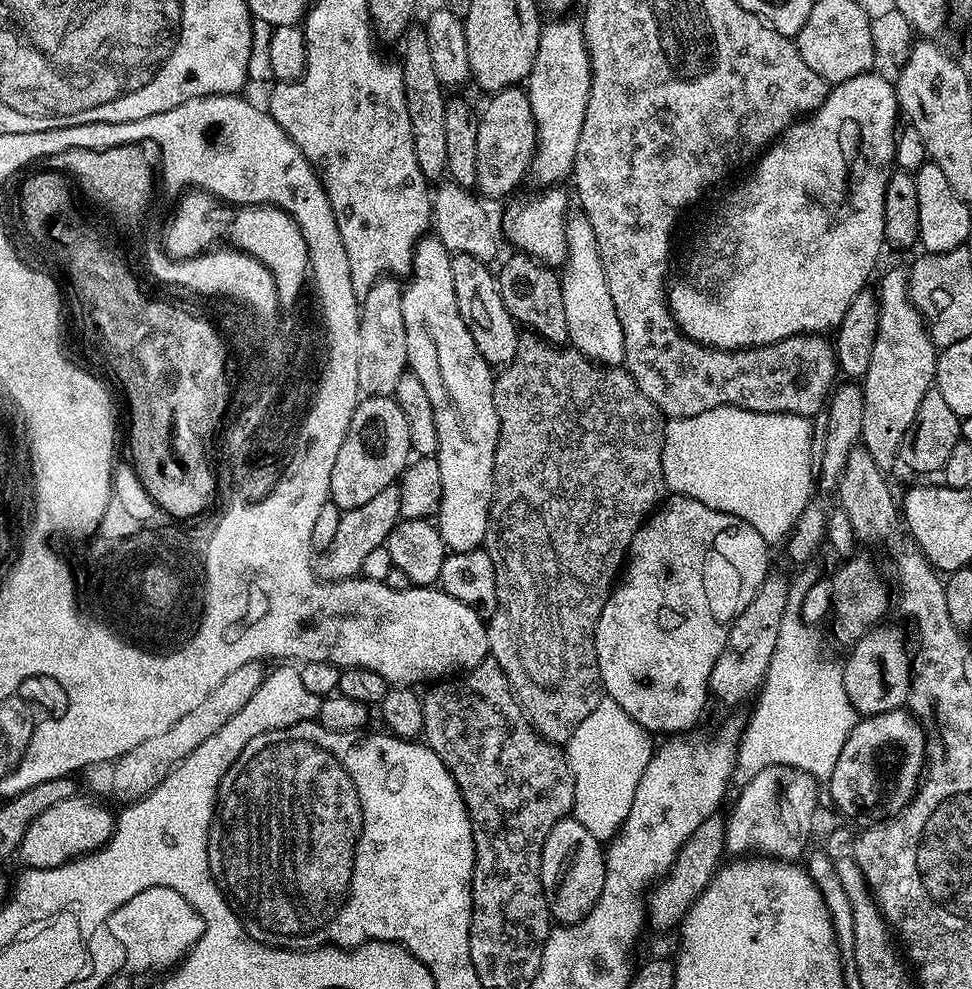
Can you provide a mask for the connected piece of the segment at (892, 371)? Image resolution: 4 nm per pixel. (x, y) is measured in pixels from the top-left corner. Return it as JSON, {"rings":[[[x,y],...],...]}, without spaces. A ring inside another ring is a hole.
{"rings":[[[892,268],[881,278],[878,299],[878,334],[874,338],[874,354],[870,354],[870,370],[866,370],[862,381],[864,409],[860,438],[877,466],[888,470],[892,463],[897,463],[902,438],[910,430],[910,422],[914,422],[918,405],[933,387],[938,349],[910,298],[905,269]]]}

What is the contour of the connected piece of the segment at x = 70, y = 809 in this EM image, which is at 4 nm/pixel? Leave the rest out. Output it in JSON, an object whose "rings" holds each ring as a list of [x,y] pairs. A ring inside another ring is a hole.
{"rings":[[[77,794],[74,798],[50,806],[50,809],[34,818],[34,822],[27,827],[16,854],[17,857],[20,856],[24,868],[53,869],[54,866],[64,865],[67,861],[104,847],[112,837],[114,828],[113,812],[94,797]]]}

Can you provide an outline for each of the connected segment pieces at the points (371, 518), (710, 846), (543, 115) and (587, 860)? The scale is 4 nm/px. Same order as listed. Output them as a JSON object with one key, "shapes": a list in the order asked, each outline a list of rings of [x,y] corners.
{"shapes":[[[[399,483],[391,484],[376,497],[370,498],[370,502],[349,512],[341,511],[338,530],[334,534],[334,542],[330,542],[330,550],[319,553],[314,564],[319,579],[351,580],[361,575],[362,562],[366,562],[366,557],[374,550],[385,547],[385,540],[397,521],[401,519],[399,490]]],[[[717,814],[706,818],[706,822],[702,822],[702,826],[698,826],[698,830],[694,830],[694,834],[690,834],[690,838],[684,843],[682,850],[678,852],[678,858],[672,863],[670,871],[658,881],[647,897],[646,920],[651,927],[653,924],[660,932],[666,931],[667,928],[675,929],[684,919],[693,902],[700,897],[702,890],[706,890],[706,886],[721,867],[722,861],[725,859],[723,856],[726,856],[725,829],[725,817]]],[[[552,18],[540,29],[538,54],[534,66],[526,81],[526,91],[530,110],[536,123],[536,153],[530,169],[531,179],[536,179],[540,186],[560,186],[571,177],[574,166],[574,154],[578,154],[578,138],[582,134],[582,122],[586,122],[586,104],[590,102],[590,82],[592,67],[584,41],[584,30],[579,19]]],[[[575,818],[560,820],[554,830],[546,834],[546,842],[542,846],[540,877],[546,894],[548,913],[557,925],[578,923],[586,918],[594,902],[598,902],[606,878],[605,855],[605,845]]]]}

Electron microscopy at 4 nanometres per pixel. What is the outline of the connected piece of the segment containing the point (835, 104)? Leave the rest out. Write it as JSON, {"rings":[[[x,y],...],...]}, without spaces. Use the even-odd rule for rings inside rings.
{"rings":[[[859,76],[850,78],[846,82],[835,85],[829,91],[826,102],[817,112],[811,113],[807,118],[801,118],[785,130],[784,135],[776,141],[755,161],[751,169],[752,177],[744,188],[744,193],[732,192],[716,208],[704,237],[696,244],[692,257],[688,260],[688,276],[696,288],[668,289],[668,311],[676,320],[685,336],[697,344],[707,344],[709,348],[723,348],[726,352],[735,352],[737,348],[761,348],[767,344],[773,344],[779,340],[785,340],[791,336],[805,334],[824,334],[833,326],[839,324],[840,319],[850,310],[850,302],[859,292],[865,291],[868,279],[876,268],[876,259],[880,256],[880,247],[885,247],[884,239],[884,194],[888,185],[889,173],[880,168],[852,168],[852,164],[846,157],[840,156],[840,147],[845,144],[853,148],[858,155],[864,156],[868,152],[867,140],[893,139],[898,124],[884,117],[880,108],[872,108],[872,84],[868,78]]]}

